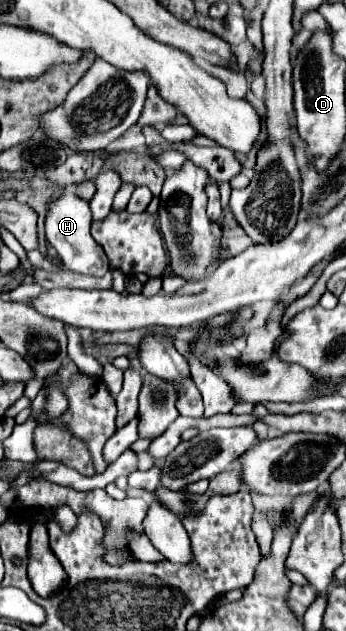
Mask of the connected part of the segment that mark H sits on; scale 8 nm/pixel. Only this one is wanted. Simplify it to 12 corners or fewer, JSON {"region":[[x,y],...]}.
{"region":[[48,202],[46,238],[64,268],[102,278],[108,258],[90,234],[88,202]]}

